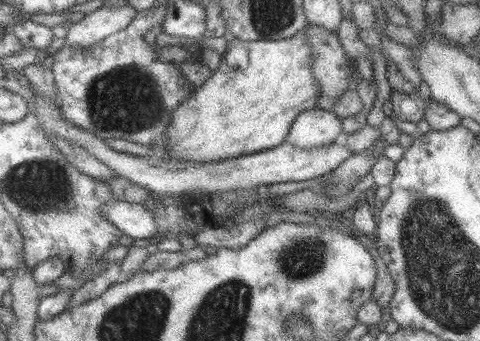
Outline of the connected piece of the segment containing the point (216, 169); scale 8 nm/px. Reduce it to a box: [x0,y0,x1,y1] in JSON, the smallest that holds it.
[34,90,354,197]

